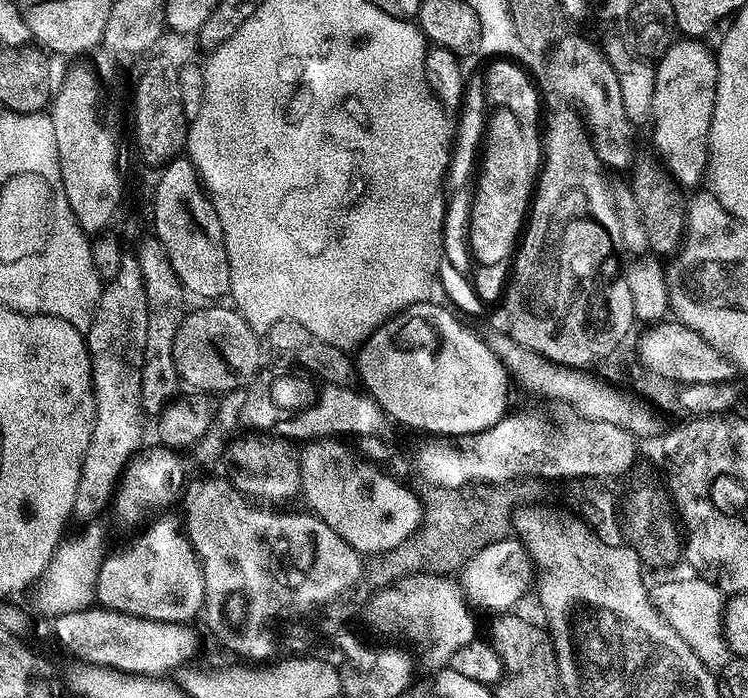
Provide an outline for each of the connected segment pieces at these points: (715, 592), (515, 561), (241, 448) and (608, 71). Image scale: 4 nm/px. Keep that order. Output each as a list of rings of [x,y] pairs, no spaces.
[[[701,576],[693,577],[662,582],[656,586],[654,584],[649,589],[649,596],[653,606],[659,610],[660,616],[667,624],[690,645],[700,661],[716,672],[725,669],[732,658],[731,649],[724,637],[724,594],[711,581]]]
[[[509,538],[499,540],[486,550],[478,550],[470,562],[460,569],[458,585],[464,599],[473,609],[485,608],[491,614],[504,614],[512,608],[528,592],[528,587],[534,584],[534,565],[519,539]]]
[[[276,434],[241,436],[233,439],[226,451],[227,462],[229,460],[236,467],[226,472],[227,479],[231,480],[233,486],[248,498],[262,496],[278,500],[296,494],[300,489],[300,452],[297,445]]]
[[[576,36],[572,44],[565,48],[557,47],[556,61],[549,63],[546,68],[547,79],[560,92],[568,92],[568,100],[573,109],[582,117],[587,125],[588,134],[592,138],[592,145],[596,157],[605,169],[624,168],[633,163],[632,156],[632,124],[630,114],[625,110],[622,99],[621,86],[618,83],[617,72],[608,60],[607,51],[599,48],[592,40],[584,36]]]

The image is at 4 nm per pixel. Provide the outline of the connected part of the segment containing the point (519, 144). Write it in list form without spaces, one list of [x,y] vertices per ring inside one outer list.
[[[497,107],[492,117],[489,118],[488,124],[483,129],[483,139],[482,139],[482,155],[478,160],[478,175],[474,180],[474,191],[472,194],[472,206],[471,206],[471,216],[469,218],[468,226],[468,247],[472,250],[472,258],[478,258],[479,261],[494,262],[496,260],[502,259],[502,254],[513,254],[514,249],[517,247],[518,241],[522,236],[522,229],[526,224],[526,217],[530,212],[530,205],[534,199],[534,168],[532,172],[532,152],[528,149],[528,142],[530,142],[529,137],[524,135],[520,126],[518,126],[518,121],[514,114],[510,110],[502,107]]]

